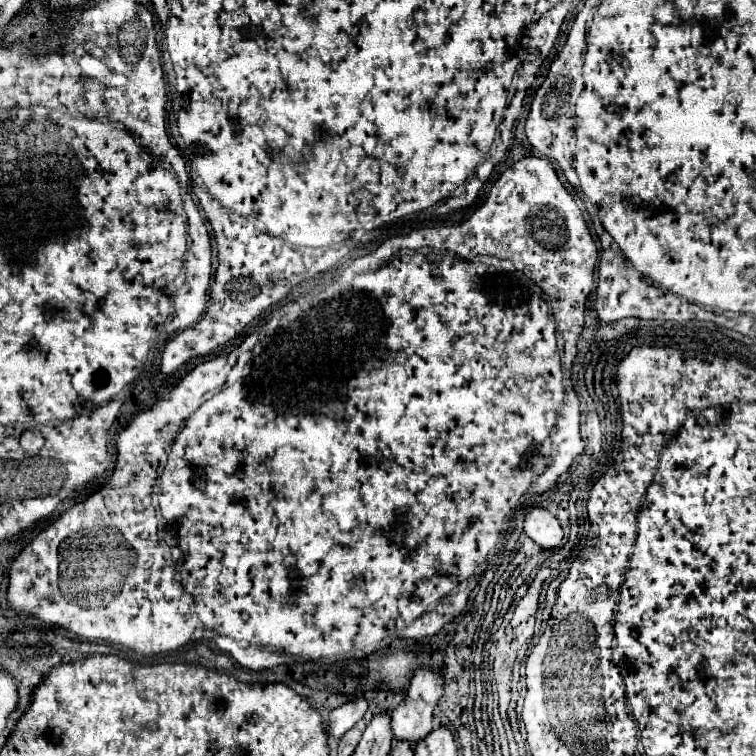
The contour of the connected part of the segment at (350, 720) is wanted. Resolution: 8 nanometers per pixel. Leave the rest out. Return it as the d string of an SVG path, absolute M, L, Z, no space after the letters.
M362 697L334 709L328 719L328 735L332 735L334 739L344 737L344 733L350 731L364 717L366 709L368 709L368 703Z

